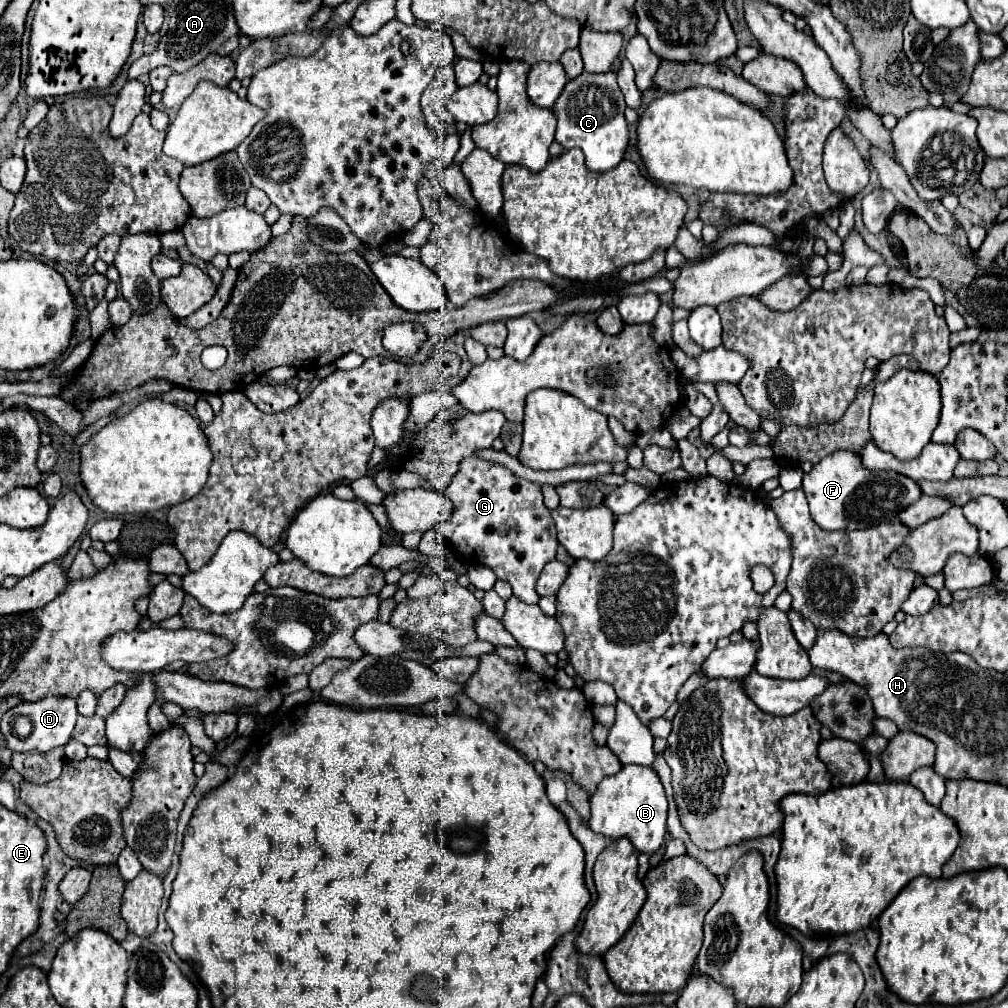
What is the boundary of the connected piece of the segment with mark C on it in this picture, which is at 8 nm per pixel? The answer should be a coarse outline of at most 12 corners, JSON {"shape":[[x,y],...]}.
{"shape":[[582,73],[552,111],[564,149],[596,173],[628,147],[614,73]]}

